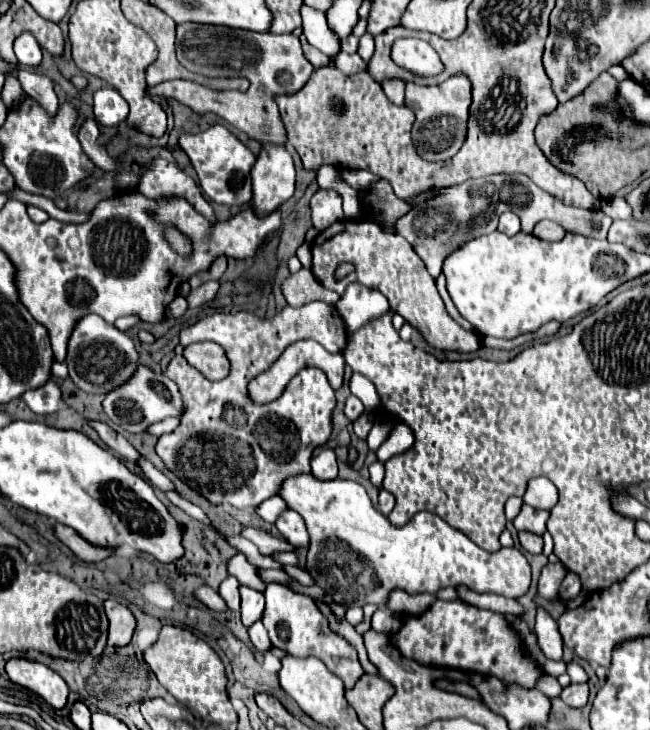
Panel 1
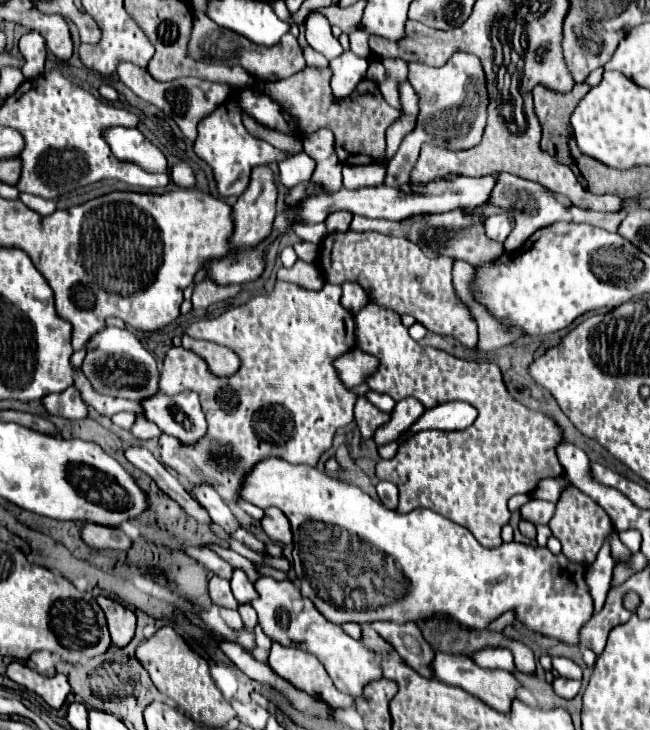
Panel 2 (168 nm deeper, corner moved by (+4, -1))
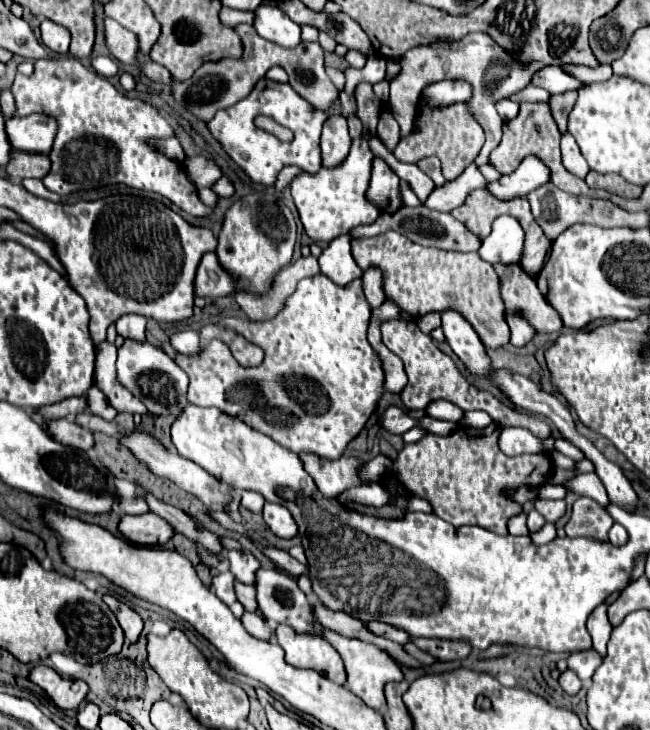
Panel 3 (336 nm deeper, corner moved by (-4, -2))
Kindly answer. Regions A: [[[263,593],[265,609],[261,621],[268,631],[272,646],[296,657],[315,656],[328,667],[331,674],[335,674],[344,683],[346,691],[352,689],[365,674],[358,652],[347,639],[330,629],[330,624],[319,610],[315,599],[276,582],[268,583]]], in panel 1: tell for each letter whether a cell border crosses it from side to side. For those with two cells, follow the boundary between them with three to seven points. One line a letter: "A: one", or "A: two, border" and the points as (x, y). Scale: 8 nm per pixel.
A: one

